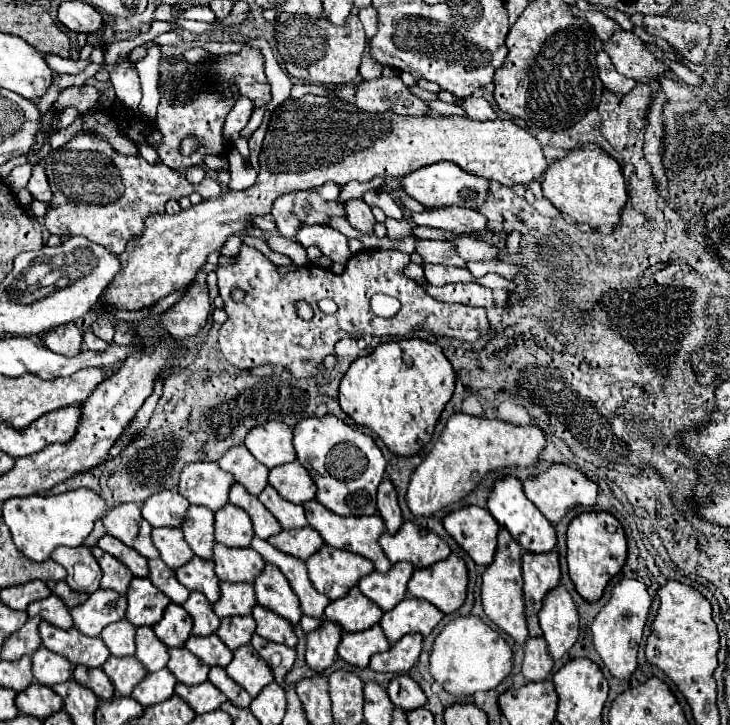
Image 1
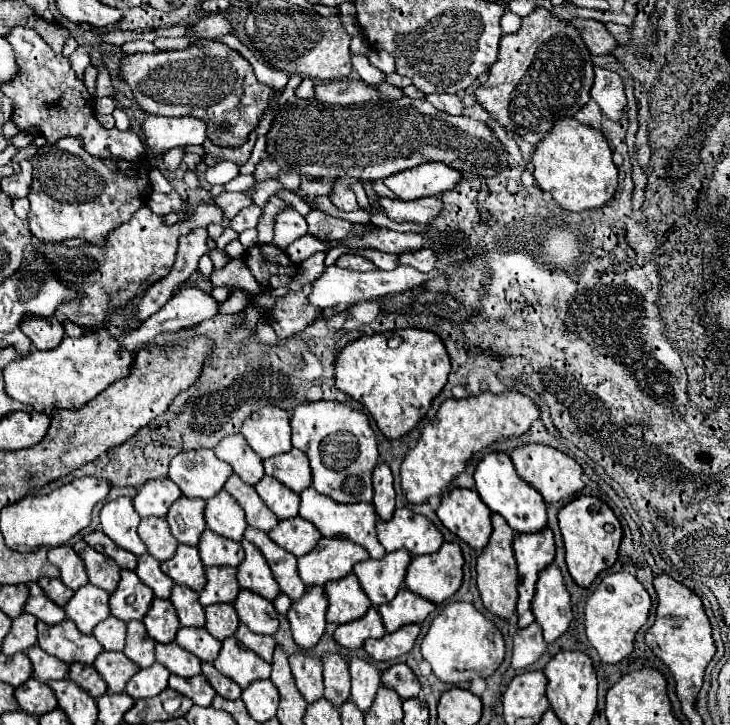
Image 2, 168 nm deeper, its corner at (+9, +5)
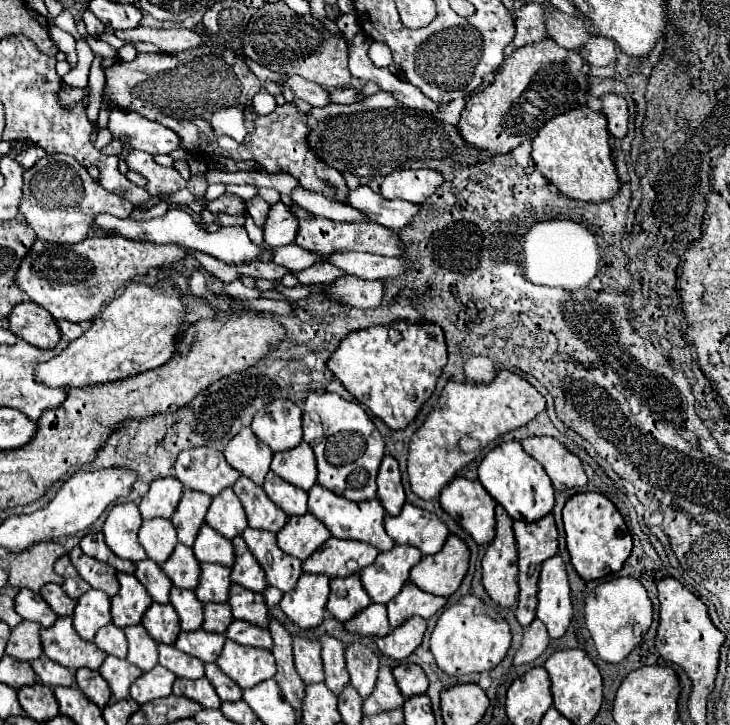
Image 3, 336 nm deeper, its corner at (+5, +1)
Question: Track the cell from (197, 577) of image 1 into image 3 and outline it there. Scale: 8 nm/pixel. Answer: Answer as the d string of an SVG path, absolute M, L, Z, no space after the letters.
M178 544L172 552L172 556L160 566L166 576L174 582L178 588L194 590L198 584L198 574L200 574L200 564L192 552L192 548Z

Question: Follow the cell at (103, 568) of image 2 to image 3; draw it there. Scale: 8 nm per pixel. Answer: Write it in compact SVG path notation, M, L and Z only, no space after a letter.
M78 546L68 552L68 558L72 562L72 566L76 568L76 572L92 586L98 588L102 592L106 592L110 598L118 594L118 580L116 580L116 570L100 560L94 560L90 556L86 556Z

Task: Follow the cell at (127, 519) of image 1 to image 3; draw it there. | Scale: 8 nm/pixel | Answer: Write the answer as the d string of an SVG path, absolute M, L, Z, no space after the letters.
M126 502L126 504L116 504L102 528L102 534L106 538L108 548L118 554L120 558L138 562L146 558L144 548L138 542L138 530L142 524L142 516L140 510L134 502Z

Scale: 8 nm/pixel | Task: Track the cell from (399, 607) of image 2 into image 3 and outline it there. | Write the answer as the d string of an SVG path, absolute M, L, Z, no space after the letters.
M406 582L402 592L396 598L392 598L392 602L388 602L390 626L396 628L406 618L412 618L412 616L422 616L428 620L444 604L446 604L446 600L442 596L432 596L432 594L420 590L418 586L414 586L412 582Z

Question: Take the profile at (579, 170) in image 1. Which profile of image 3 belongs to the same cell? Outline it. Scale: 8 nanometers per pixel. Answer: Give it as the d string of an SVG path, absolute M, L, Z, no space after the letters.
M578 106L576 110L550 118L540 128L540 134L532 140L532 158L536 168L558 186L564 196L584 202L602 202L616 196L620 190L608 138L606 116L588 106Z

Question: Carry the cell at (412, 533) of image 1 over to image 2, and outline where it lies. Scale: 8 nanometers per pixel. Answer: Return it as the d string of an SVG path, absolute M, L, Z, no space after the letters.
M408 508L394 510L392 520L380 520L376 524L378 540L386 552L406 548L412 556L434 554L442 546L442 534L424 516L410 512Z

